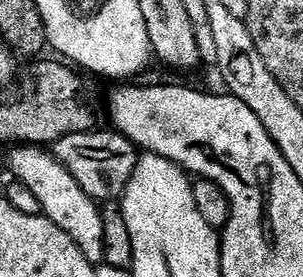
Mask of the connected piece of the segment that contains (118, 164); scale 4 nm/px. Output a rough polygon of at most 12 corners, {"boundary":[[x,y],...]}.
{"boundary":[[113,128],[53,143],[99,204],[121,199],[140,151]]}

